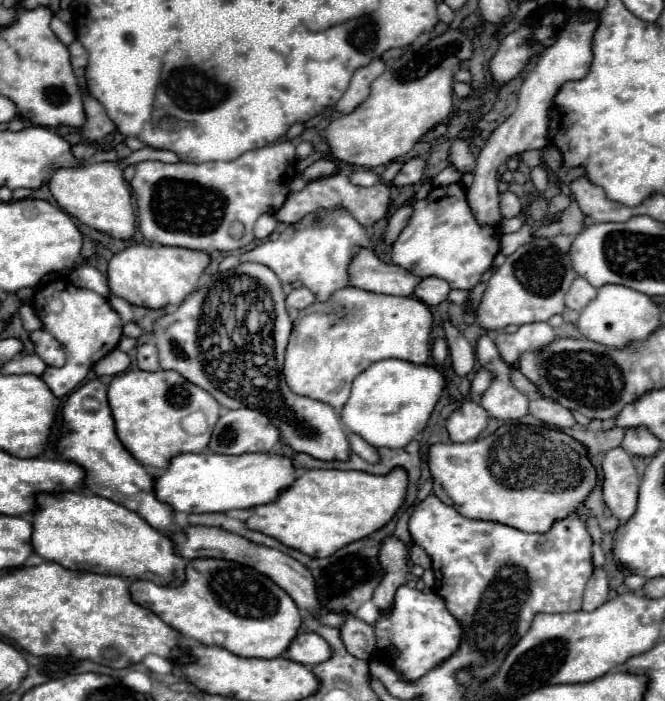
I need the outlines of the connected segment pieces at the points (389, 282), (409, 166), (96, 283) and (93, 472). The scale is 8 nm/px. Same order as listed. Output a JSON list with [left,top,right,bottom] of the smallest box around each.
[[348,247,420,295],[394,157,426,187],[70,265,110,297],[58,379,184,537]]

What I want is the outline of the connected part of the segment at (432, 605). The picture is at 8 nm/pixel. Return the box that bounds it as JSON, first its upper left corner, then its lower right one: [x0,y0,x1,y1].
[376,585,462,681]

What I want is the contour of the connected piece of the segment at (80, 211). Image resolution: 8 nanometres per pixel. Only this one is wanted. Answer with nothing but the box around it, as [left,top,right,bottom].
[48,147,180,239]

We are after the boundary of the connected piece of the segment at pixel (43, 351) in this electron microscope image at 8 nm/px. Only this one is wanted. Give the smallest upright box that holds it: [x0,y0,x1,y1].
[30,329,66,367]

